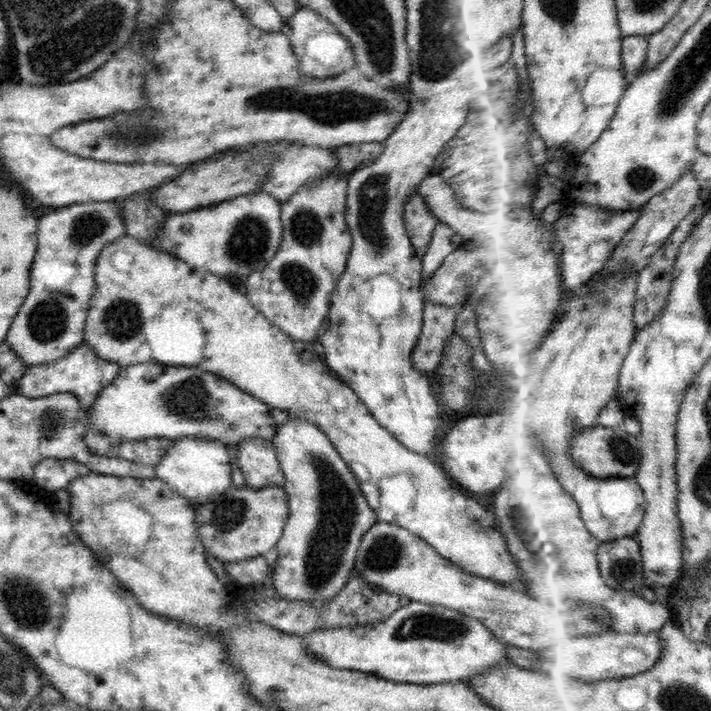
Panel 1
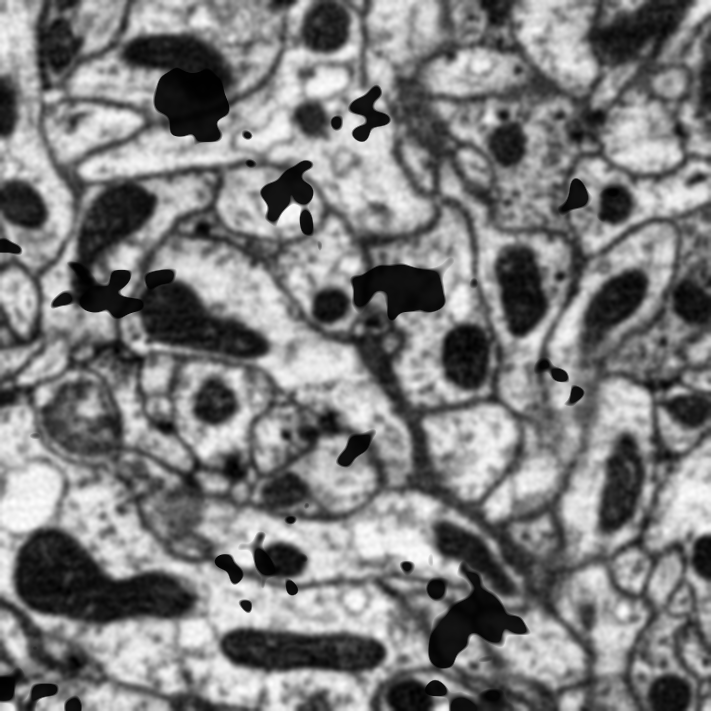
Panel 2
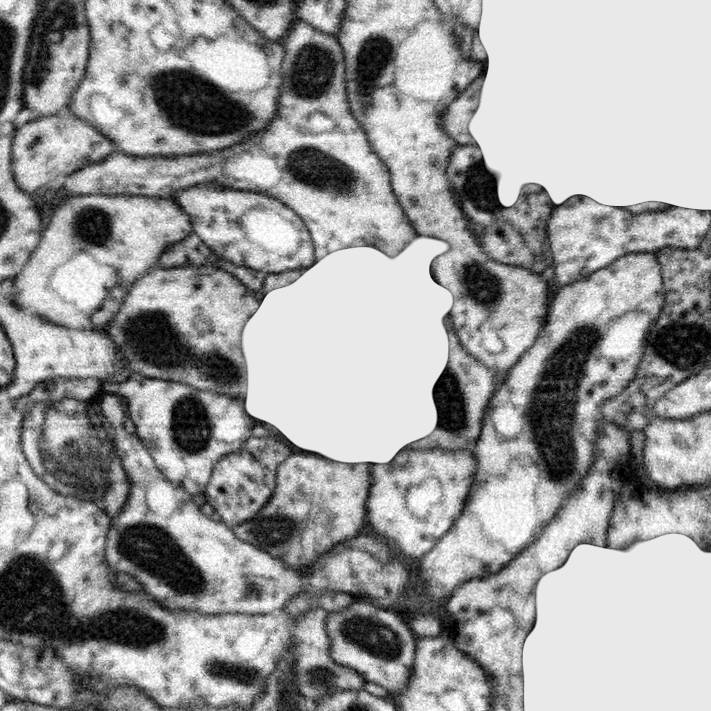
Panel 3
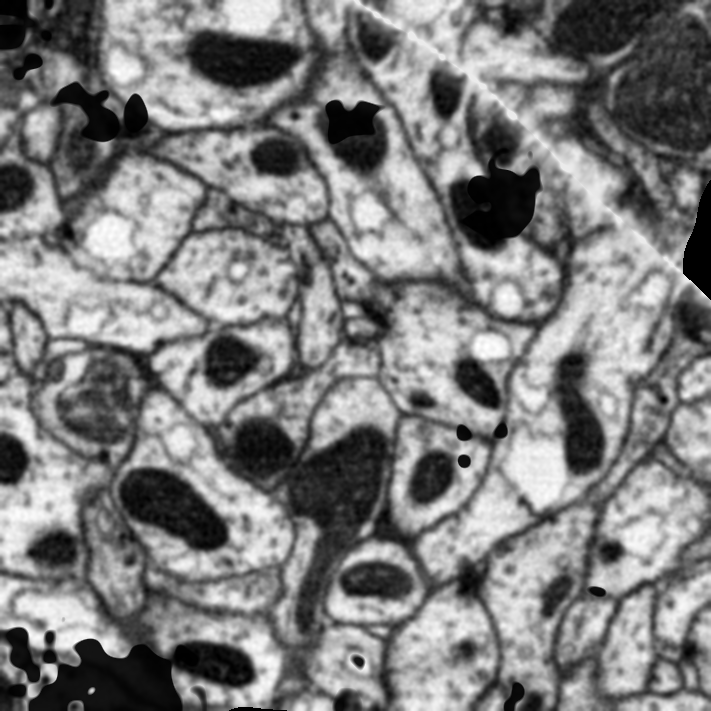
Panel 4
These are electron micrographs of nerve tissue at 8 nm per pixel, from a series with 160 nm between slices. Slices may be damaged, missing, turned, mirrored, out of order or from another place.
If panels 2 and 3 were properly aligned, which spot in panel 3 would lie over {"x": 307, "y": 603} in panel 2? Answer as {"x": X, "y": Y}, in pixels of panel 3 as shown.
{"x": 281, "y": 625}

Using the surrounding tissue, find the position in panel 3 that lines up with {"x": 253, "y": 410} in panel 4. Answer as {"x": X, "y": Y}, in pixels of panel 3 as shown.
{"x": 225, "y": 467}

